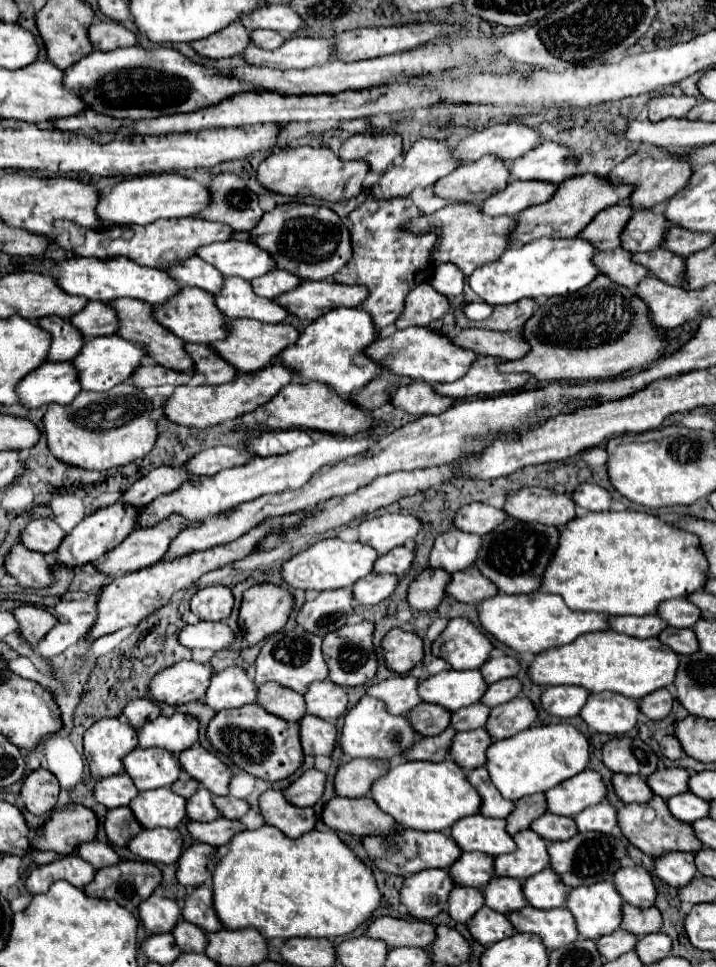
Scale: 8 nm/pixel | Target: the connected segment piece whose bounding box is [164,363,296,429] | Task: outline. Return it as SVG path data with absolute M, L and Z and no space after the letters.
M274 363L272 367L266 367L256 373L238 373L234 381L216 385L216 387L212 387L212 385L206 385L206 387L182 385L182 387L176 387L172 397L166 401L164 413L170 421L174 421L178 425L208 429L208 427L214 427L224 421L232 421L236 417L242 417L242 415L258 409L260 405L268 403L268 399L276 397L278 391L294 379L296 379L296 375L292 375L292 371L288 371L288 367L284 367L282 363Z

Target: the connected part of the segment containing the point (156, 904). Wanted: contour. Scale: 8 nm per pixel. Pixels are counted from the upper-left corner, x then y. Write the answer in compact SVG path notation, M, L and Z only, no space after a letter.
M156 893L140 903L138 913L148 933L168 933L180 919L180 907L176 901Z

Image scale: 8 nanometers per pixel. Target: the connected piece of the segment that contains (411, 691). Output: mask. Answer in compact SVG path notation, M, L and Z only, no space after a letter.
M398 675L398 677L386 679L368 687L366 693L380 699L388 707L388 713L404 715L406 711L422 703L422 699L416 693L416 685L418 681L414 677Z

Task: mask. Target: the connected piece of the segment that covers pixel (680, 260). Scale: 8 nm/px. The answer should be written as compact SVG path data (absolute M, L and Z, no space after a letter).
M658 247L648 253L634 253L632 259L650 269L668 285L680 285L680 275L684 275L684 257L672 255L672 251L662 251L662 247Z

